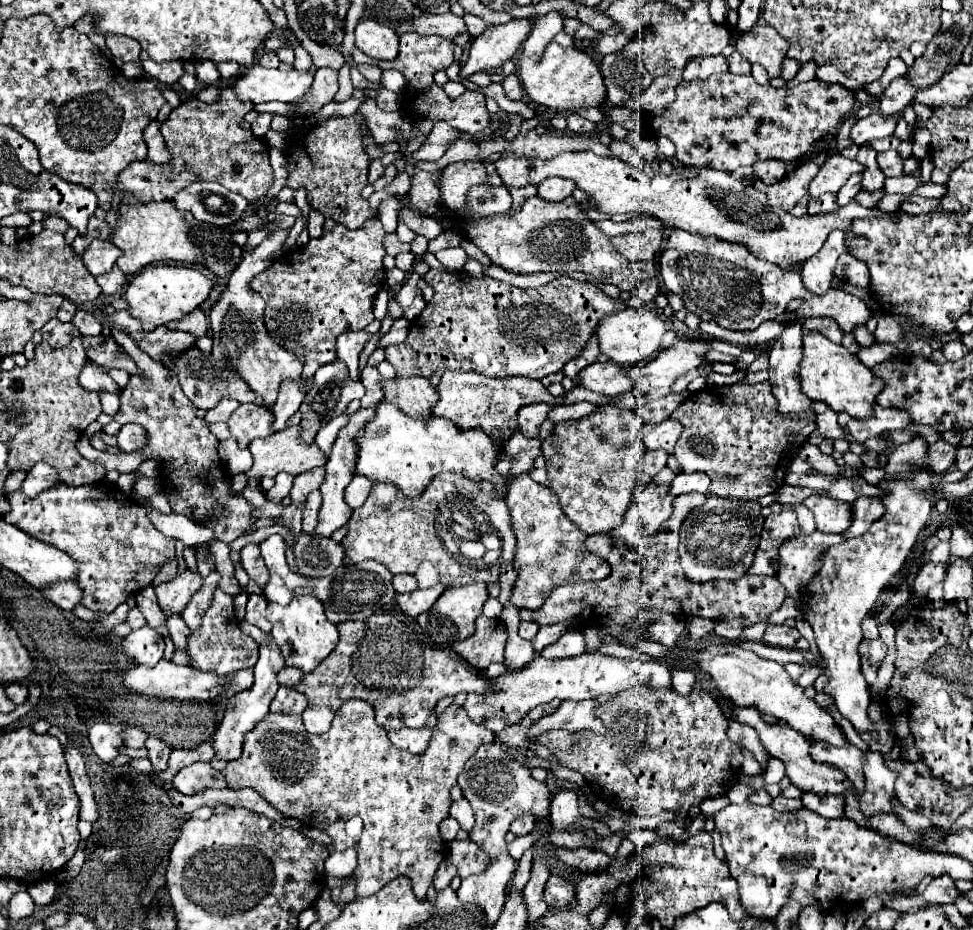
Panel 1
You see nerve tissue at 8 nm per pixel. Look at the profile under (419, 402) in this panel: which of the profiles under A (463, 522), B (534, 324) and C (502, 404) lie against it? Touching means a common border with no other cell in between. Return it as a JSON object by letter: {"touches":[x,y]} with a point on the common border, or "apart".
{"A":"apart","B":{"touches":[419,376]},"C":{"touches":[437,400]}}

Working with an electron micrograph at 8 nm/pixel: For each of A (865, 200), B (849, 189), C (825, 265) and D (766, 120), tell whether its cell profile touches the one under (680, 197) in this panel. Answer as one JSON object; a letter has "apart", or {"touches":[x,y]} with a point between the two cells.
{"A":{"touches":[864,206]},"B":{"touches":[846,204]},"C":{"touches":[824,242]},"D":{"touches":[709,167]}}

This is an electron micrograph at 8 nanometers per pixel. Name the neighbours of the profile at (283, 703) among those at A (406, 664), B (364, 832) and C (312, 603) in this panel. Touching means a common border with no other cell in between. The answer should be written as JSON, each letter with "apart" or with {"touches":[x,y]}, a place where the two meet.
{"A":{"touches":[299,692]},"B":{"touches":[284,713]},"C":"apart"}

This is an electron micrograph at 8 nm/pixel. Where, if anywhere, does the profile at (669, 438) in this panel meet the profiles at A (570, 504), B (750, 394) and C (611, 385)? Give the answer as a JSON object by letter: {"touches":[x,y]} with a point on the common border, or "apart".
{"A":{"touches":[643,437]},"B":{"touches":[680,434]},"C":"apart"}

